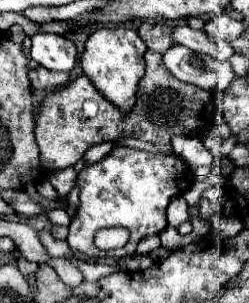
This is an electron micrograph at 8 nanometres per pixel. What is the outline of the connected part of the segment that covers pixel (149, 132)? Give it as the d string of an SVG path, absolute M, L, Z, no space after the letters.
M144 21L138 27L138 35L146 43L148 49L146 49L146 73L140 81L142 97L138 97L136 107L130 111L132 115L124 115L115 105L108 103L94 89L90 79L84 77L84 75L76 77L70 85L60 87L60 89L56 89L56 91L52 91L50 95L44 97L44 101L40 105L40 111L36 113L36 127L34 127L34 137L36 137L36 143L40 147L40 165L42 165L44 171L52 173L52 171L66 169L66 167L74 165L76 161L80 161L90 147L100 145L104 141L116 141L120 137L136 137L136 139L150 141L150 143L170 143L172 135L200 135L204 129L214 125L214 123L210 123L212 113L210 113L210 107L208 107L210 101L212 101L212 93L206 91L206 89L200 89L196 85L188 85L188 83L178 81L172 73L168 73L168 69L162 63L164 51L174 45L170 33L172 33L172 27L168 27L164 23Z

